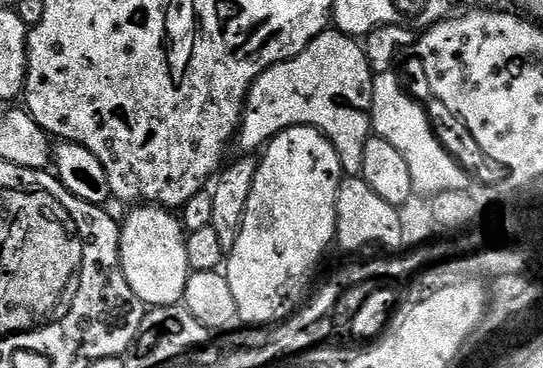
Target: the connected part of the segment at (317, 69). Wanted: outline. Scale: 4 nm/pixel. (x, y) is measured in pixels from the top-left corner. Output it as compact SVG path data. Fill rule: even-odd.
M337 30L321 32L303 52L296 54L291 60L272 66L254 79L250 93L246 95L246 104L242 107L242 123L238 126L236 144L242 147L243 153L254 154L286 128L316 128L328 138L328 142L332 142L340 158L343 173L350 178L361 177L364 146L372 135L372 116L367 109L365 112L364 109L357 108L354 104L345 104L342 100L373 101L375 75L366 57L365 47L355 37Z

